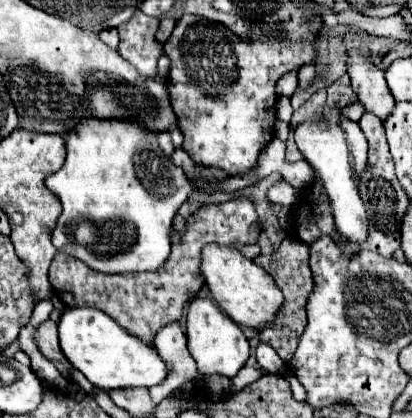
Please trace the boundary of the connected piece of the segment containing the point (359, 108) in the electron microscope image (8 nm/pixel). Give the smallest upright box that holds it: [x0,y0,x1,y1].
[342,100,364,122]

